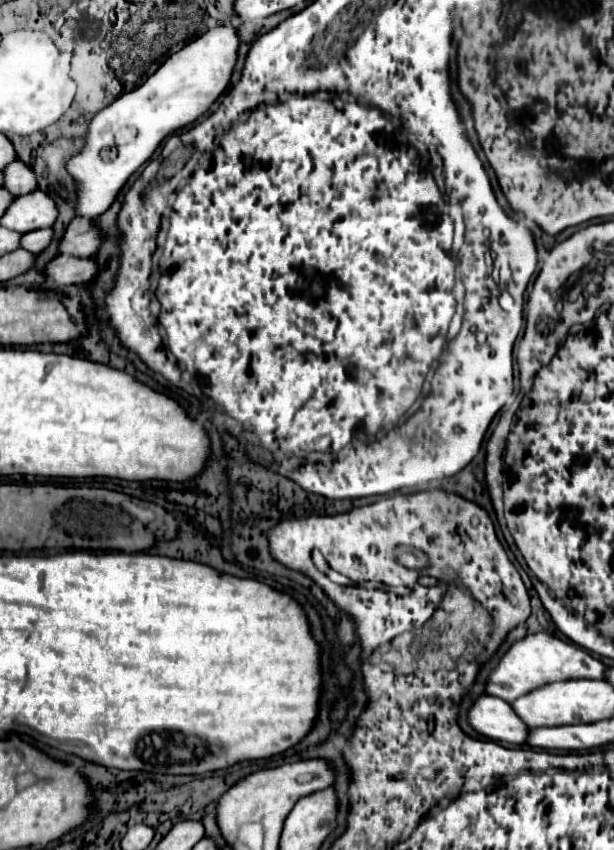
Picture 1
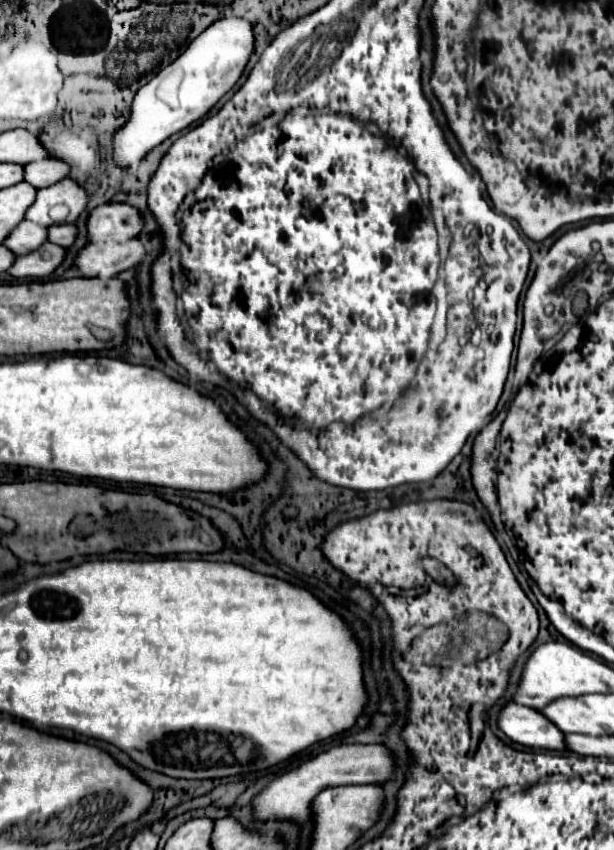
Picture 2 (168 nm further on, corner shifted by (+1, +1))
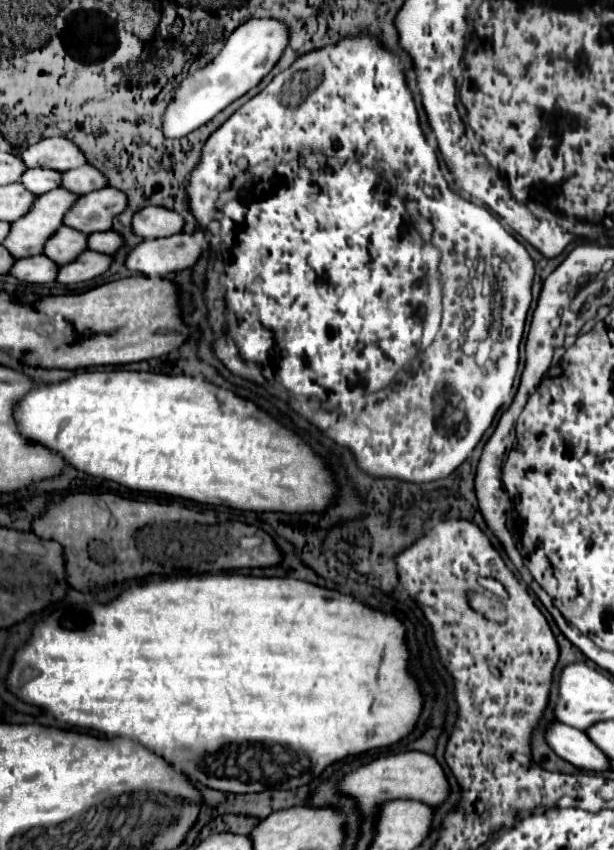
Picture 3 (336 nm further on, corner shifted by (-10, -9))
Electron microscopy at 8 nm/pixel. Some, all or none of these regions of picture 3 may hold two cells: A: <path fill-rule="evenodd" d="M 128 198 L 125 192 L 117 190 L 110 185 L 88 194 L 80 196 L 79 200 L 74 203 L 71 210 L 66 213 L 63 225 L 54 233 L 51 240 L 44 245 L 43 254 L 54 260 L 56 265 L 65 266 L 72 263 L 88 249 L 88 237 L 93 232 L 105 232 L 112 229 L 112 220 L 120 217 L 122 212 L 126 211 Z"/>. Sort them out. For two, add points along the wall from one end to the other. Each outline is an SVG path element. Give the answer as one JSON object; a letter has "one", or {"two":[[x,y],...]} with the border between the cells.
{"A":{"two":[[63,225],[76,227],[88,234]]}}

